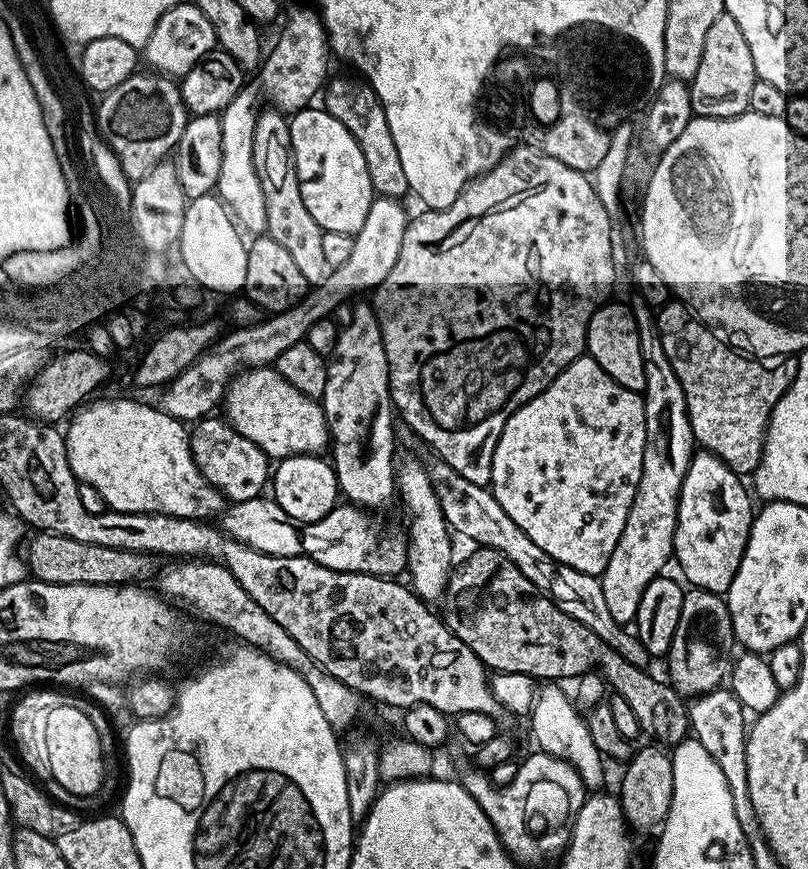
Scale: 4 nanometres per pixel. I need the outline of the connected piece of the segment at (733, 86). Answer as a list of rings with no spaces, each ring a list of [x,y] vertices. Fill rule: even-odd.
[[[724,12],[706,34],[706,47],[702,50],[702,63],[698,65],[698,74],[690,82],[692,90],[692,111],[706,118],[734,118],[749,111],[750,90],[754,90],[756,81],[754,58],[750,58],[750,46],[738,27],[738,22]]]

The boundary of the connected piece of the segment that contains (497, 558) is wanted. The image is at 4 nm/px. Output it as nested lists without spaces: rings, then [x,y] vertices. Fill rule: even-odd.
[[[477,547],[453,567],[448,585],[444,588],[442,601],[442,619],[455,636],[462,638],[474,654],[483,662],[484,667],[492,672],[513,672],[526,674],[537,682],[565,682],[578,678],[583,672],[595,670],[601,677],[608,679],[608,684],[615,695],[626,698],[630,710],[638,717],[638,726],[646,737],[653,736],[653,741],[664,746],[675,746],[689,735],[688,704],[685,697],[672,689],[667,679],[651,676],[651,671],[632,666],[606,644],[602,638],[582,622],[576,621],[570,614],[563,613],[558,604],[535,588],[533,582],[522,574],[514,562],[508,561],[503,553],[495,548]]]

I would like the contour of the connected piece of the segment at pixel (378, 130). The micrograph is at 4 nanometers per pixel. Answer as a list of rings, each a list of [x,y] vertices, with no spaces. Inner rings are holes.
[[[333,77],[325,85],[322,106],[338,122],[342,122],[342,126],[350,130],[350,134],[353,134],[362,147],[362,158],[366,158],[372,188],[381,196],[401,199],[409,193],[408,183],[406,174],[403,173],[402,162],[399,161],[398,150],[395,149],[394,140],[390,135],[385,110],[372,88],[365,81],[355,79]]]

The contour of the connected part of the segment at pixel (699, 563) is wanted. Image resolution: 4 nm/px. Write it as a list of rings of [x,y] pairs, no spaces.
[[[700,450],[693,455],[686,478],[682,478],[672,547],[675,563],[680,563],[679,575],[691,587],[724,594],[730,582],[734,582],[754,515],[753,497],[746,484],[744,489],[744,484],[745,481],[712,452]]]

